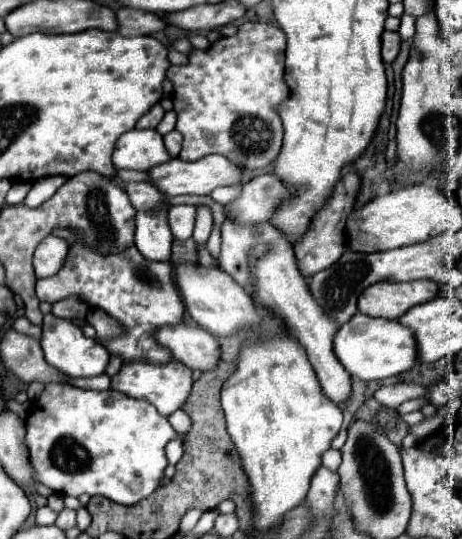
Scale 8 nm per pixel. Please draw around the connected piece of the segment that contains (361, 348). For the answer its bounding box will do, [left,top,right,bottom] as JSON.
[334,312,418,380]

